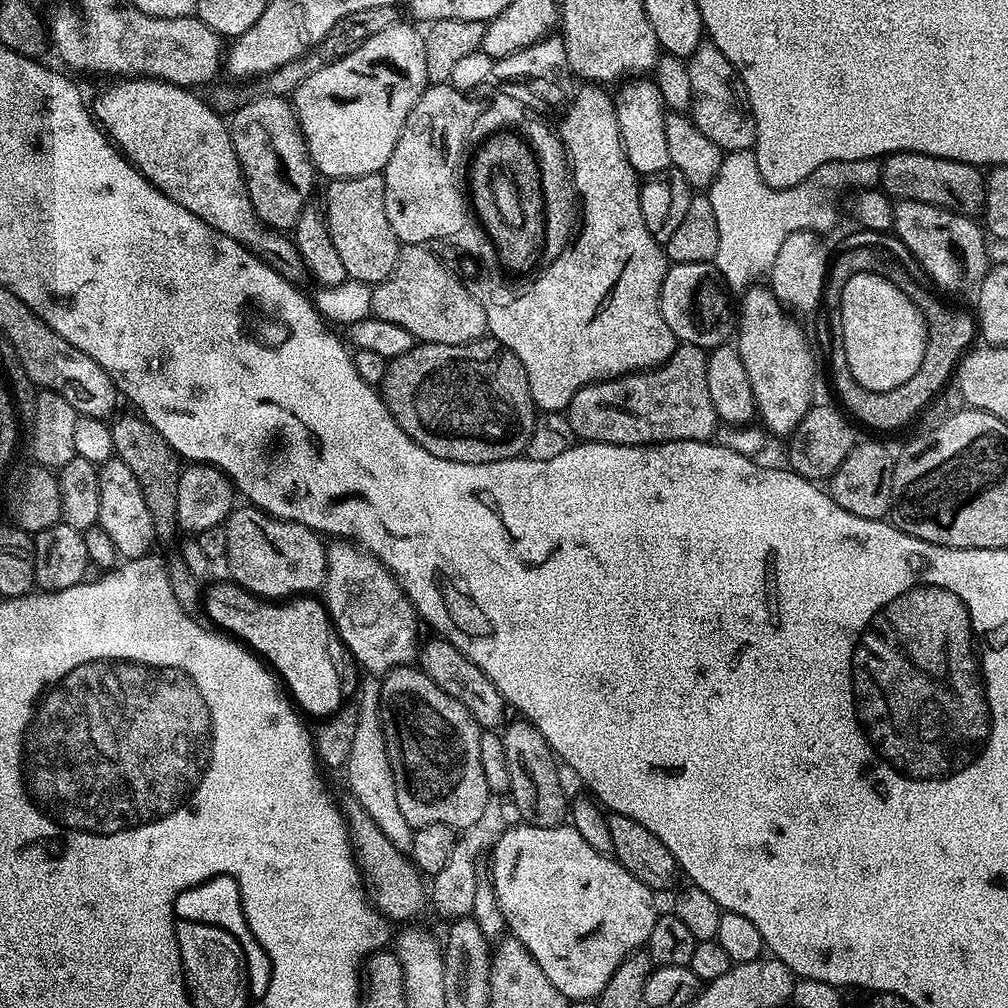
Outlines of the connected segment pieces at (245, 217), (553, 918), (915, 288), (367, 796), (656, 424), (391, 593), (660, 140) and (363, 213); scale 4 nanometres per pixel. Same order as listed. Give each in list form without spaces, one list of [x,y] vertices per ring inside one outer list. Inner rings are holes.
[[[124,78],[113,84],[116,85],[97,98],[94,116],[116,147],[128,157],[129,162],[155,188],[160,188],[170,199],[178,202],[178,206],[186,206],[190,214],[202,218],[202,222],[226,234],[226,238],[234,238],[234,242],[238,242],[243,248],[249,248],[255,256],[266,261],[275,272],[286,279],[300,282],[306,276],[306,267],[296,248],[295,239],[279,228],[269,228],[256,213],[248,196],[248,188],[244,184],[244,171],[240,169],[232,133],[225,117],[223,120],[211,103],[203,104],[196,97],[195,91],[179,88],[178,85],[168,84],[164,80]]]
[[[521,822],[504,831],[508,832],[501,834],[500,841],[497,842],[496,849],[492,852],[490,879],[498,894],[498,906],[502,906],[507,931],[515,939],[521,940],[526,946],[526,950],[530,950],[530,954],[538,962],[538,966],[542,966],[542,974],[546,974],[546,978],[550,978],[550,982],[554,982],[554,986],[564,995],[565,1000],[569,1002],[596,1000],[618,966],[622,965],[622,962],[632,953],[647,945],[650,930],[654,930],[654,922],[658,915],[656,904],[652,901],[654,899],[652,889],[647,888],[642,882],[638,882],[638,878],[634,878],[628,873],[611,855],[594,850],[594,846],[590,846],[590,842],[586,842],[582,838],[582,834],[578,834],[571,826],[538,828],[534,824]]]
[[[904,272],[898,277],[898,283],[905,292],[911,295],[928,325],[928,345],[926,354],[922,358],[922,366],[918,366],[916,373],[907,382],[902,382],[902,386],[885,392],[866,390],[866,386],[862,386],[858,382],[858,378],[854,378],[854,374],[850,374],[850,366],[846,362],[846,350],[840,352],[842,328],[836,328],[836,344],[830,340],[826,344],[827,363],[830,364],[836,360],[836,374],[830,378],[830,385],[836,391],[837,398],[841,400],[839,403],[842,405],[843,411],[853,421],[861,420],[866,427],[877,428],[880,432],[892,432],[895,428],[910,423],[928,403],[932,404],[943,389],[949,385],[957,364],[960,363],[965,352],[973,347],[978,336],[978,325],[971,311],[963,312],[962,309],[955,308],[954,305],[947,304],[944,300],[939,300],[935,296],[937,293],[931,287],[923,288],[908,272]],[[833,348],[836,348],[836,356],[830,353]]]
[[[368,678],[363,681],[358,692],[358,727],[354,734],[354,742],[350,745],[350,758],[346,765],[348,772],[348,788],[357,800],[359,811],[366,813],[394,842],[394,846],[402,853],[411,853],[414,842],[414,829],[406,818],[402,818],[402,809],[398,806],[398,794],[394,791],[394,770],[390,770],[390,754],[388,743],[384,737],[384,727],[380,717],[380,680]]]
[[[680,342],[677,343],[675,350],[672,351],[672,357],[665,364],[661,364],[659,368],[645,370],[643,372],[629,372],[627,376],[618,376],[614,380],[600,380],[596,384],[586,385],[582,390],[578,390],[578,394],[574,394],[574,398],[566,409],[570,429],[572,429],[575,439],[590,444],[665,444],[666,442],[674,442],[675,440],[711,441],[717,435],[718,421],[716,411],[714,410],[714,402],[710,402],[710,390],[706,383],[707,361],[708,352],[705,349],[694,346],[693,344]]]
[[[333,539],[327,545],[326,551],[328,569],[324,575],[322,600],[335,631],[340,633],[340,637],[360,663],[361,669],[368,674],[387,674],[394,668],[411,665],[422,648],[422,639],[420,640],[422,620],[417,616],[416,608],[410,602],[410,598],[401,588],[400,581],[392,575],[391,569],[383,561],[347,539]]]
[[[628,78],[620,86],[620,93],[615,93],[614,99],[618,114],[618,130],[630,166],[644,178],[654,175],[655,172],[663,174],[669,171],[670,150],[666,150],[664,125],[666,107],[658,86],[652,78]]]
[[[381,173],[329,179],[328,204],[326,215],[330,221],[334,250],[346,266],[349,280],[357,280],[369,286],[380,284],[394,270],[394,262],[401,250],[401,243],[396,239],[394,226],[386,218],[386,198],[384,197],[384,178]]]

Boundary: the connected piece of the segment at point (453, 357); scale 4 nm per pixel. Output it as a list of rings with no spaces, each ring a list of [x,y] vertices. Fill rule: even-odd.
[[[481,338],[473,340],[470,344],[425,344],[417,343],[406,354],[388,361],[388,369],[384,375],[384,381],[378,386],[378,391],[384,398],[384,404],[388,408],[388,413],[398,422],[398,426],[412,439],[418,446],[422,446],[434,458],[446,458],[450,462],[462,462],[463,464],[485,464],[495,460],[517,459],[527,449],[531,440],[532,431],[538,417],[536,403],[532,400],[530,386],[526,378],[526,370],[522,362],[508,348],[504,348],[498,341],[491,338]]]

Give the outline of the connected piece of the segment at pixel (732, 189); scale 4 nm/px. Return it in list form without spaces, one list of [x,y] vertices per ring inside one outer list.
[[[747,152],[727,153],[718,170],[718,178],[714,178],[711,188],[706,195],[710,206],[714,206],[714,218],[718,218],[718,254],[714,261],[716,269],[729,289],[744,290],[753,283],[752,276],[759,272],[767,273],[772,267],[782,242],[795,232],[814,232],[825,234],[836,224],[836,203],[849,194],[855,194],[862,188],[875,188],[880,182],[881,161],[875,160],[835,160],[826,162],[810,174],[798,186],[793,188],[772,188],[765,184],[756,165],[756,153]]]

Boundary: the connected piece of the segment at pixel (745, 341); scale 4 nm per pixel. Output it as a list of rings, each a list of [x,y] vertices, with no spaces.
[[[749,287],[743,293],[744,301],[741,304],[739,301],[738,331],[735,333],[734,343],[742,358],[742,366],[746,366],[746,375],[750,378],[750,386],[754,390],[756,411],[759,419],[764,419],[763,427],[776,436],[788,438],[798,426],[798,422],[802,422],[809,408],[813,407],[812,383],[816,380],[816,360],[812,357],[812,348],[808,345],[803,330],[796,325],[794,317],[788,316],[789,309],[781,303],[770,287],[756,287]]]

